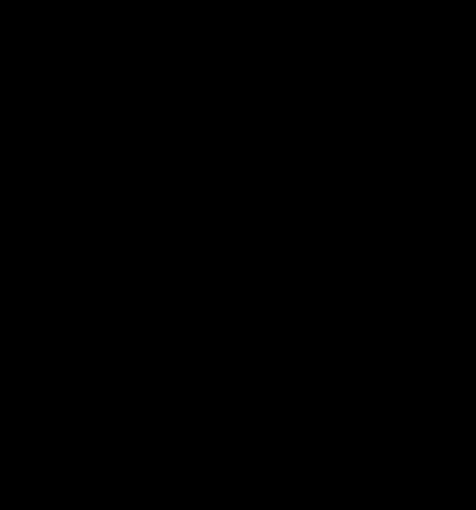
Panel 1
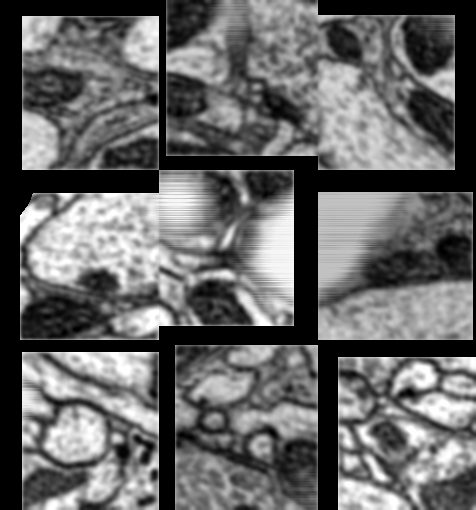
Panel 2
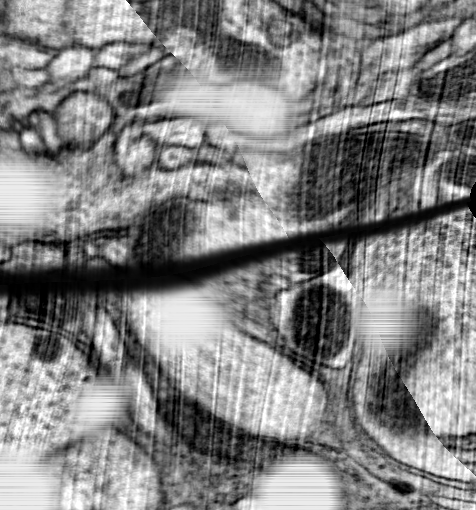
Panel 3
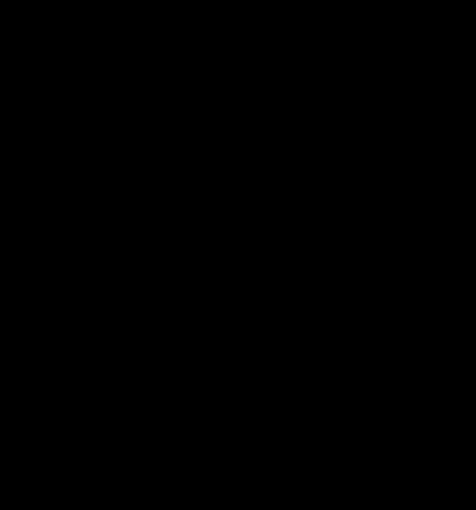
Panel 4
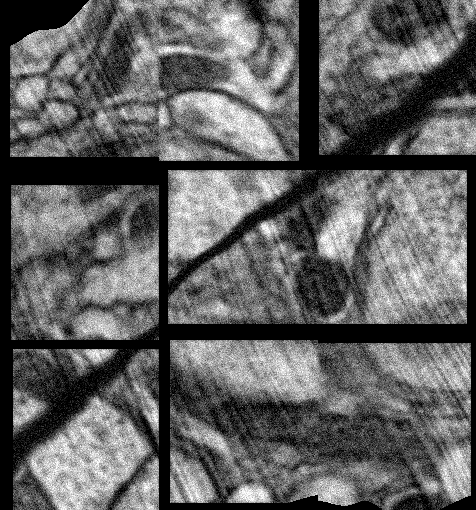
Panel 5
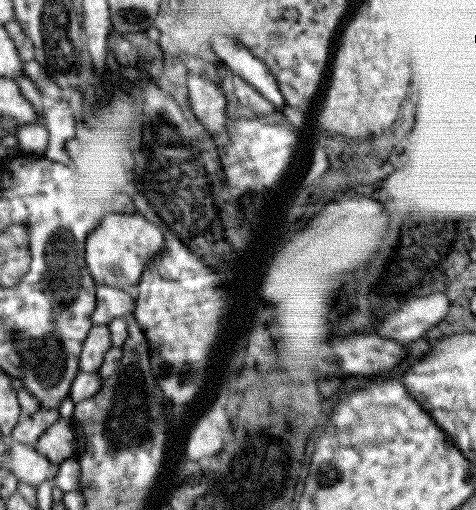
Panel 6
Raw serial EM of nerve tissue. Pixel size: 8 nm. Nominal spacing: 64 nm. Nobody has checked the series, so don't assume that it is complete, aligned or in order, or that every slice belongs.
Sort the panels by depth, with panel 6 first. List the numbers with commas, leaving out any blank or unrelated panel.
6, 5, 3, 2

